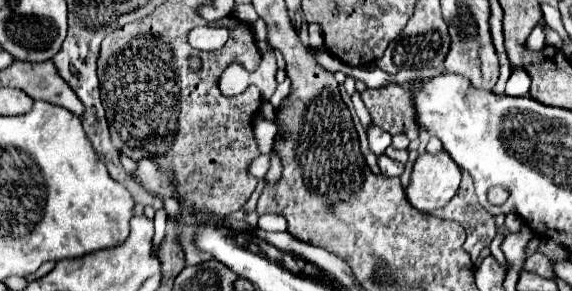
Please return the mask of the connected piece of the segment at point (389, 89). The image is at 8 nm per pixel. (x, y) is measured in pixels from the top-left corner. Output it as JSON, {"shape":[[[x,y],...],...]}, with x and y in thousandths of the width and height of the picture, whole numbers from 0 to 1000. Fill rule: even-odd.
{"shape":[[[675,289],[654,309],[636,309],[633,351],[647,378],[650,419],[682,460],[710,460],[731,474],[734,440],[724,405],[724,316],[699,289]]]}

